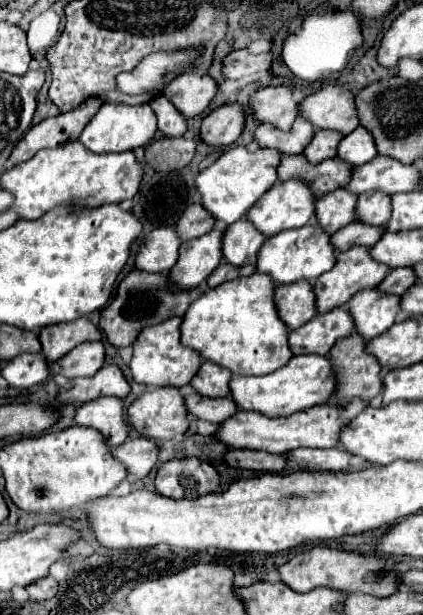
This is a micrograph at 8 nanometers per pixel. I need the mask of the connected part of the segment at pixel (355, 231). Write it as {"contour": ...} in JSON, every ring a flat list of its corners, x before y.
{"contour":[[349,223,331,235,331,245,335,251,347,251,355,245,371,247,381,237,381,227,371,227,363,223]]}

